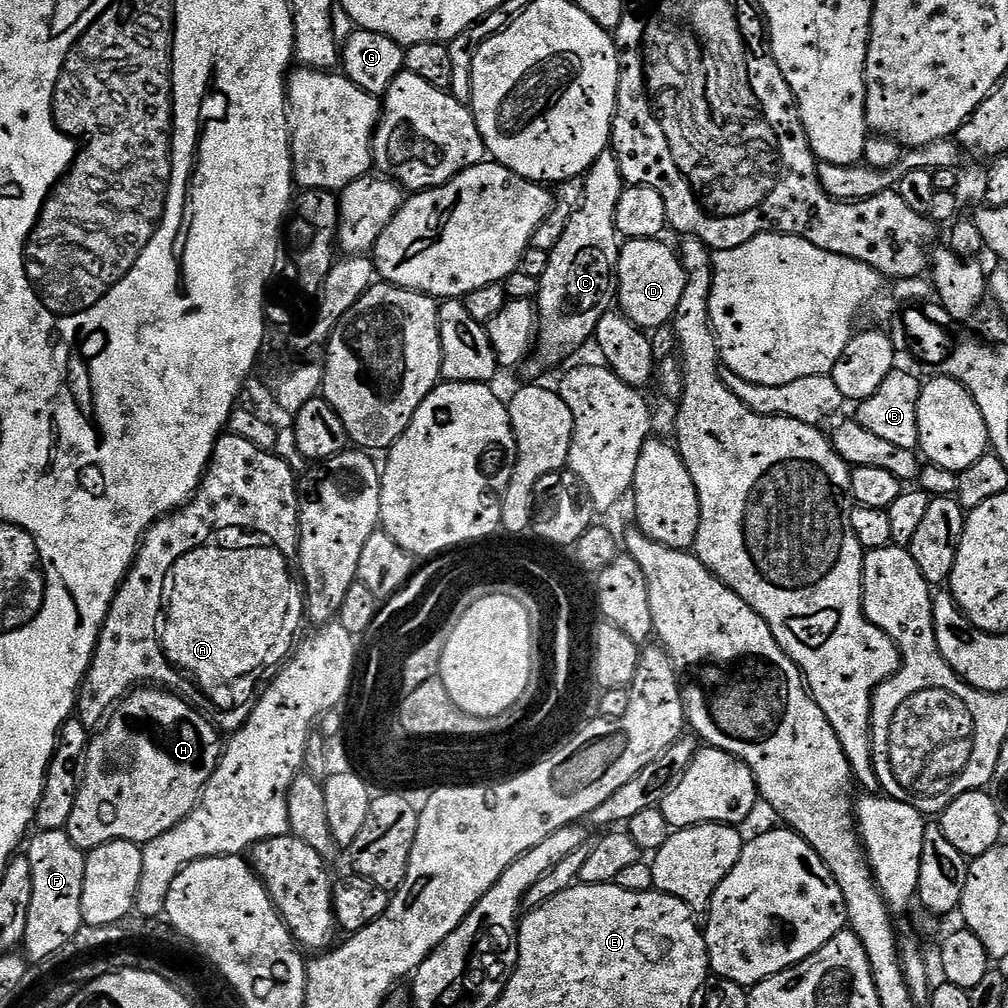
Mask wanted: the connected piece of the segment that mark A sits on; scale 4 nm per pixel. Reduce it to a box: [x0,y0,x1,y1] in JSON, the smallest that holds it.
[158,545,292,711]

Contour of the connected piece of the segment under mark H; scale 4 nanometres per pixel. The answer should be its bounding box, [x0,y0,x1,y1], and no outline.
[66,686,222,850]

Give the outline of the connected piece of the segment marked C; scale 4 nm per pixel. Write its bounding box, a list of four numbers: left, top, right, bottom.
[534,151,626,368]

